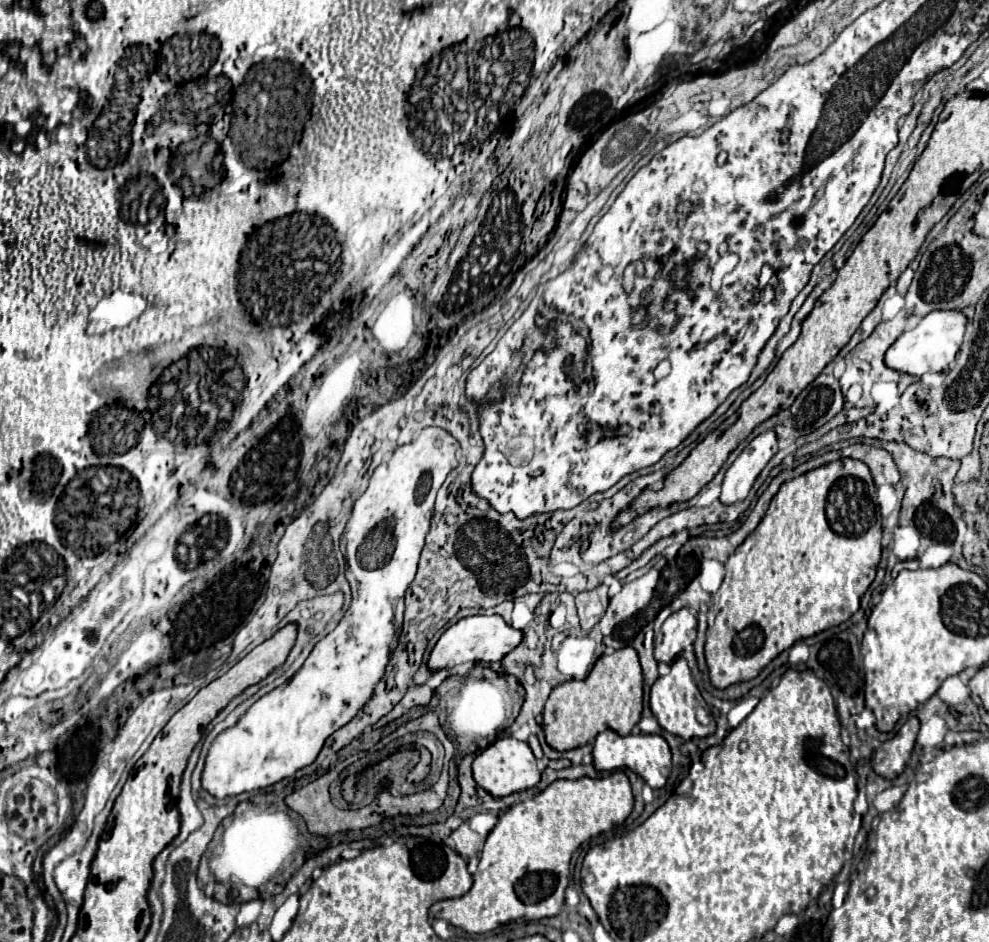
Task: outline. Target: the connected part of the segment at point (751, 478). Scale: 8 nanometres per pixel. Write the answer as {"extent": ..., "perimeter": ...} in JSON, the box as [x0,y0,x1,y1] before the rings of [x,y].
{"extent":[719,430,777,504],"perimeter":[[[767,430],[757,438],[753,438],[725,472],[719,500],[723,504],[745,500],[753,482],[757,480],[757,476],[761,474],[761,470],[767,466],[767,462],[773,458],[775,452],[777,452],[777,436],[773,430]]]}

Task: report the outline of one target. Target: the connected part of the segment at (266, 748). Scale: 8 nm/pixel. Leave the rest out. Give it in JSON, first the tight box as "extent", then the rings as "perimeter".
{"extent":[201,426,459,798],"perimeter":[[[427,426],[417,434],[417,438],[411,444],[397,446],[391,458],[375,468],[369,480],[369,488],[355,502],[353,514],[341,536],[341,542],[345,544],[347,578],[353,590],[353,602],[349,610],[345,612],[343,620],[337,624],[337,628],[315,644],[315,648],[311,650],[303,666],[297,670],[297,674],[289,682],[261,696],[239,718],[235,726],[223,730],[213,740],[213,744],[207,750],[205,768],[201,774],[201,784],[211,796],[215,798],[237,796],[247,790],[267,788],[287,776],[293,776],[303,766],[311,764],[317,758],[319,750],[323,748],[323,742],[335,730],[351,722],[355,714],[359,712],[359,708],[363,708],[363,704],[371,700],[377,682],[383,678],[391,652],[397,646],[397,640],[403,628],[405,592],[415,578],[419,554],[425,544],[425,536],[429,532],[429,524],[433,516],[435,494],[445,482],[447,474],[457,464],[457,450],[459,450],[457,438],[453,438],[443,428]]]}

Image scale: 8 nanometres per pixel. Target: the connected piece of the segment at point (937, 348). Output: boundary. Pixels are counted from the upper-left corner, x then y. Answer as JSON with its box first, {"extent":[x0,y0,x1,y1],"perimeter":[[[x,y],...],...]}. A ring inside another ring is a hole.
{"extent":[885,310,967,376],"perimeter":[[[957,310],[929,312],[915,328],[905,330],[891,344],[891,348],[885,352],[885,366],[911,376],[923,376],[925,372],[943,372],[955,360],[955,354],[965,334],[965,326],[967,326],[967,318]]]}

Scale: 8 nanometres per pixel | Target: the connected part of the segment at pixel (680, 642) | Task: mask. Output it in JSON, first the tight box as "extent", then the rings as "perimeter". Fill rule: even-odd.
{"extent":[655,608,697,664],"perimeter":[[[681,608],[675,616],[669,616],[661,628],[661,640],[655,644],[655,660],[671,664],[697,636],[697,616]]]}

